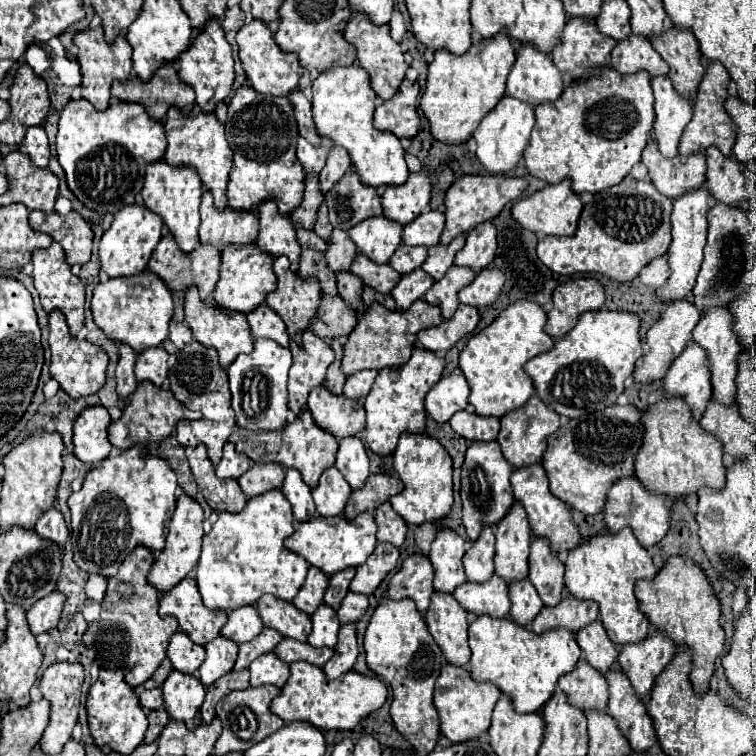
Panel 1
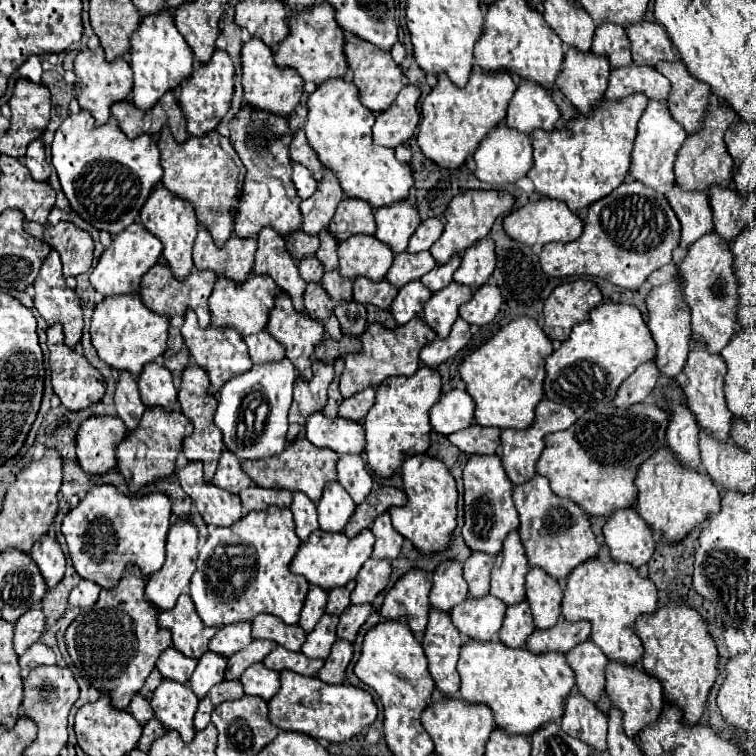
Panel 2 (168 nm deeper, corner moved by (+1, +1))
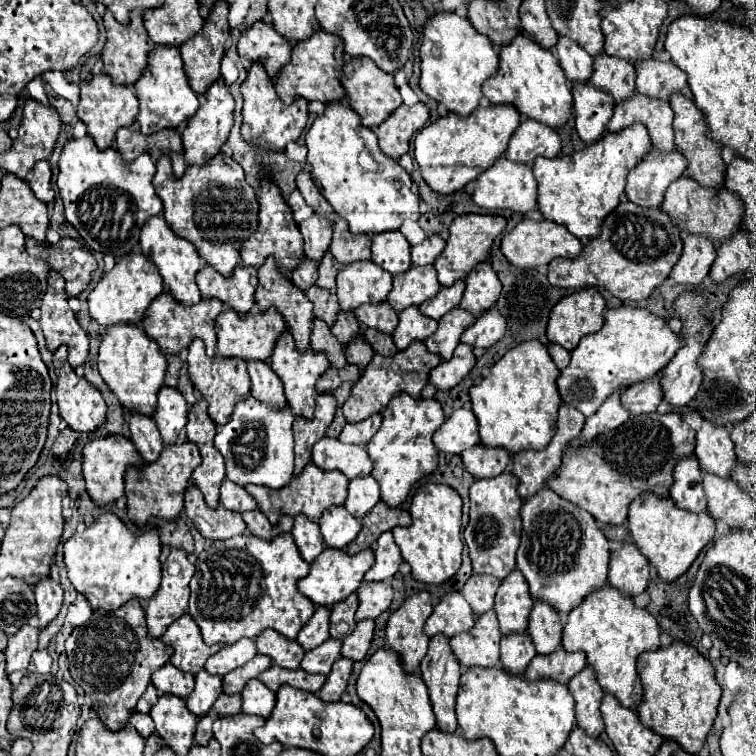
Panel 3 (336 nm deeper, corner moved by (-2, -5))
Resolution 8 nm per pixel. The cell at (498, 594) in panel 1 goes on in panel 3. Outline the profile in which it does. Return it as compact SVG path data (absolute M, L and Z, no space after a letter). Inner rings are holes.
M492 609L476 619L472 631L454 635L450 645L464 667L494 667L500 661L500 639L498 617Z

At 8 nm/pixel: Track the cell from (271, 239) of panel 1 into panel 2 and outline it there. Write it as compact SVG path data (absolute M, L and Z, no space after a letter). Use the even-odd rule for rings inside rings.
M263 229L257 237L257 241L259 241L259 249L257 249L253 273L269 275L277 283L277 287L291 297L293 307L297 311L305 311L303 291L305 291L307 283L303 281L303 285L301 285L297 261L293 261L293 257L289 255L289 251L285 247L285 239L281 235L277 235L273 229Z

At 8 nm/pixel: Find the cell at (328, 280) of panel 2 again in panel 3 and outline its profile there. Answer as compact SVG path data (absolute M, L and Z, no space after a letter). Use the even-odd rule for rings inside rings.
M338 311L336 321L330 329L342 343L348 343L350 339L354 339L360 333L360 325L358 325L352 311Z

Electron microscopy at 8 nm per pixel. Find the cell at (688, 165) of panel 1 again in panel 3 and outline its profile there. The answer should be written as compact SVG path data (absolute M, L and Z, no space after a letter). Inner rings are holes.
M682 231L682 241L684 251L670 277L682 285L700 285L716 259L716 247L710 239L688 231Z

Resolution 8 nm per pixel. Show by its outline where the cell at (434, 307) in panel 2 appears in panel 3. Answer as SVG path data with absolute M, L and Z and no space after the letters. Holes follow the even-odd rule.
M454 307L446 315L442 315L438 319L438 329L426 339L428 351L438 353L444 359L450 359L456 345L460 343L460 335L462 335L464 327L468 327L468 323L472 323L472 319L476 319L476 317L462 307Z

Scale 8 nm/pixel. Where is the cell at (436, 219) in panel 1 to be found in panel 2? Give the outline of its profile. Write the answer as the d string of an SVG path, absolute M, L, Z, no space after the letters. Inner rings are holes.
M425 219L417 231L413 233L413 237L409 239L409 253L419 253L419 251L427 251L431 249L431 245L441 237L443 233L443 223L441 219Z

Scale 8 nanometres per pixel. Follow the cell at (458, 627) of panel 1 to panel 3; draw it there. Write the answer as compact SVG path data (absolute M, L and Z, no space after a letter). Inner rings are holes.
M434 635L430 639L430 649L420 663L424 683L432 699L432 707L438 719L438 729L456 731L456 691L460 683L460 661L450 647L446 635Z

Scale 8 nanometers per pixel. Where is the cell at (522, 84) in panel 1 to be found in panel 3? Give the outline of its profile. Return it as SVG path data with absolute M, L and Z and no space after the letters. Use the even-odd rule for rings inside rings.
M524 119L510 137L506 157L532 165L538 155L556 157L560 153L560 135L536 119Z

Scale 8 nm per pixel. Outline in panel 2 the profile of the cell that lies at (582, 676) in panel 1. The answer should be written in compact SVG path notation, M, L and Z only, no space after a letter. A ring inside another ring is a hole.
M573 691L565 701L565 715L561 719L561 729L565 733L585 741L595 751L607 749L607 717L589 703L581 693Z

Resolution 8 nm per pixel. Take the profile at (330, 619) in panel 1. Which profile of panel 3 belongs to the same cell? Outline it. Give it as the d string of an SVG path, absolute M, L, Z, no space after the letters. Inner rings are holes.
M326 639L320 647L306 651L300 667L308 673L324 673L328 675L332 663L340 657L340 641L338 639Z

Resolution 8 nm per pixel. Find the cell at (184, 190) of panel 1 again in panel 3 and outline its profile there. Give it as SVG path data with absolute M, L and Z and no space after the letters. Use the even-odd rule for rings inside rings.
M154 215L142 225L140 247L142 247L142 253L148 255L156 263L166 289L176 297L176 301L182 301L186 305L200 301L200 289L196 287L194 275L204 265L204 259L198 255L196 247L188 239L182 239L172 231L172 227L166 223L164 215Z

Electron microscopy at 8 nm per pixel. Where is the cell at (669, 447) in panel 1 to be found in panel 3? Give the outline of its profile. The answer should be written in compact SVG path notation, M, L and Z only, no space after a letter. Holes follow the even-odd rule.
M642 493L630 503L630 535L638 549L648 557L650 563L656 565L658 575L664 581L672 581L684 573L696 555L712 541L714 537L714 517L708 511L688 511L676 505L670 495L656 495L656 493Z

